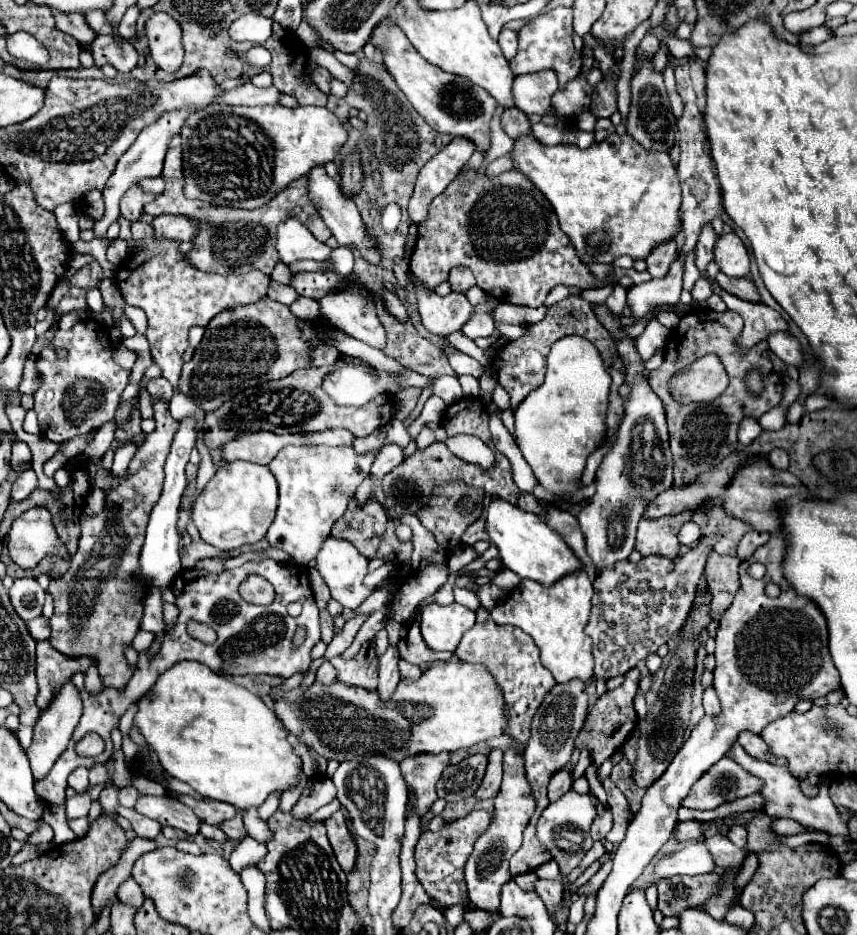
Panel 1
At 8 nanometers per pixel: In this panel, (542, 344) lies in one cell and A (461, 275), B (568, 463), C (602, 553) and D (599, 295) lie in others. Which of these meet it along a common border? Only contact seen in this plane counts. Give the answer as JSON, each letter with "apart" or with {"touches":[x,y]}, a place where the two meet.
{"A":"apart","B":{"touches":[602,362]},"C":{"touches":[611,340]},"D":{"touches":[584,299]}}

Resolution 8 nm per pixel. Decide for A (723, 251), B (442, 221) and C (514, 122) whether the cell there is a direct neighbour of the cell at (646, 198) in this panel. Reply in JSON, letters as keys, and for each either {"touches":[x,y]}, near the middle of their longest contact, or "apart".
{"A":"apart","B":{"touches":[554,212]},"C":{"touches":[523,134]}}

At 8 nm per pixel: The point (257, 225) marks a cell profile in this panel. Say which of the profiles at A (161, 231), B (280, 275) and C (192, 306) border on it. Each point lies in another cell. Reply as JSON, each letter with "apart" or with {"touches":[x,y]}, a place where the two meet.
{"A":{"touches":[184,216]},"B":{"touches":[274,268]},"C":{"touches":[204,271]}}

